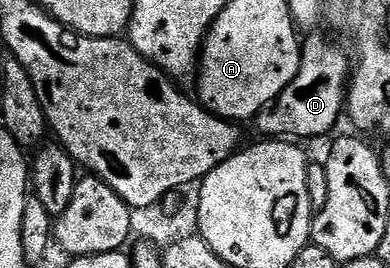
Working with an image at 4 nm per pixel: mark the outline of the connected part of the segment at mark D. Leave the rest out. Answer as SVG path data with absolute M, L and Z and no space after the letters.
M316 36L313 40L305 39L300 53L300 65L298 74L282 90L282 94L273 102L264 107L254 118L254 124L260 127L260 136L264 138L283 138L289 142L305 142L304 140L316 140L324 136L336 123L346 108L346 93L350 87L350 56L343 52L336 44Z

